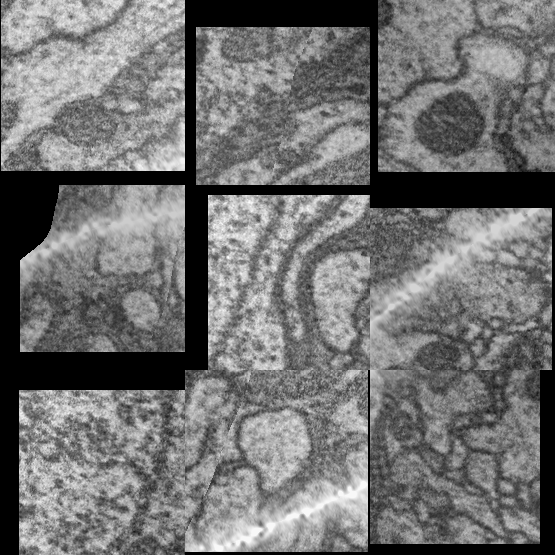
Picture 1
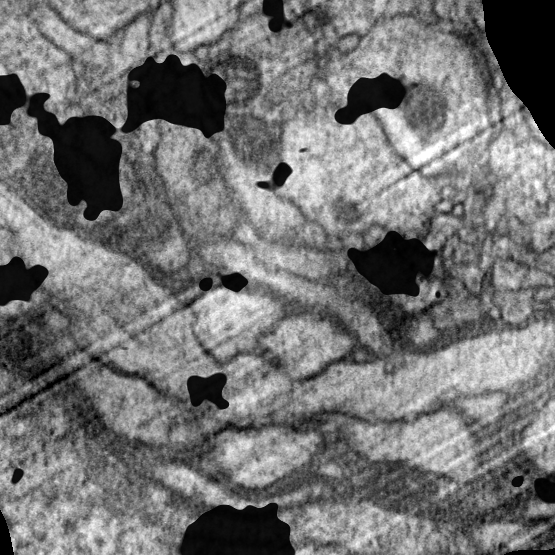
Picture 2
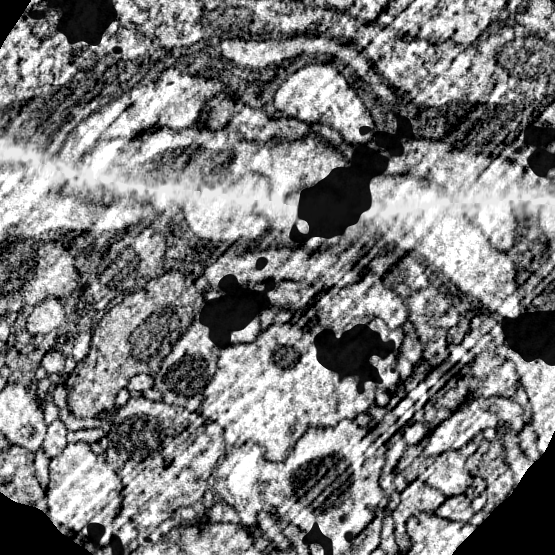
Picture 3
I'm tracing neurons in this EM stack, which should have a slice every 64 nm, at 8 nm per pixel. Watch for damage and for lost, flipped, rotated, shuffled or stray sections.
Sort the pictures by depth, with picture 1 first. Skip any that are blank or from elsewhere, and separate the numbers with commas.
1, 3, 2

